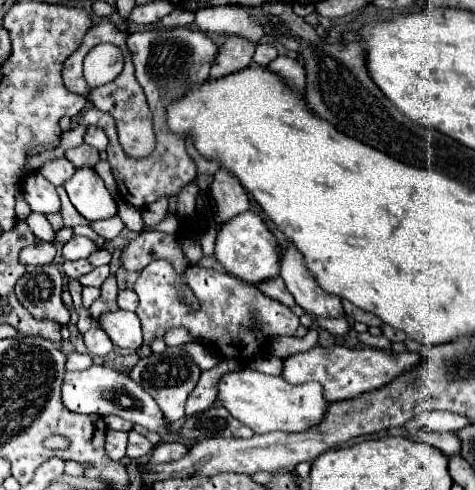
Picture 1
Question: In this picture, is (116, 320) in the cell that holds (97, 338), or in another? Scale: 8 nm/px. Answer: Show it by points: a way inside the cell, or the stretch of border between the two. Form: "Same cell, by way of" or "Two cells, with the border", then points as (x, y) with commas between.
Two cells, with the border (95, 323), (107, 333), (109, 339), (116, 345), (116, 349)

